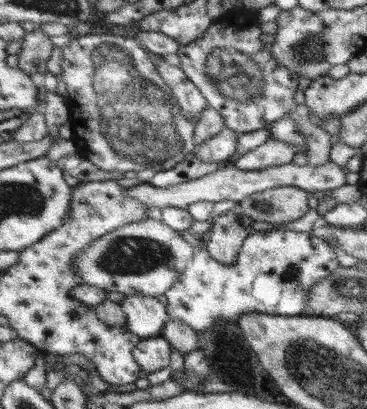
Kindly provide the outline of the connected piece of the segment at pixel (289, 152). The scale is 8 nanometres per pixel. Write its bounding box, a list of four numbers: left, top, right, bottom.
[233,137,299,170]

